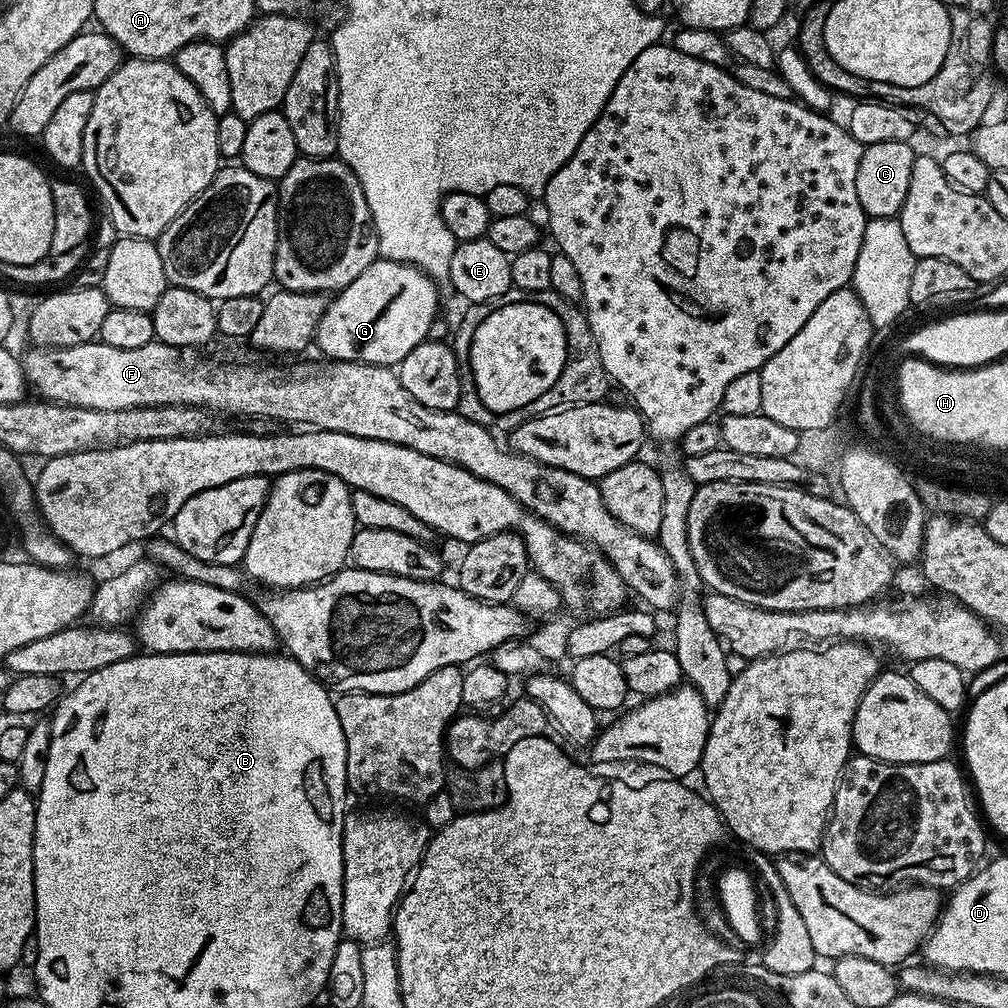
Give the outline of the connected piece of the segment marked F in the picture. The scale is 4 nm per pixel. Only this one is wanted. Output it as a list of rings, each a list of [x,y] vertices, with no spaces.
[[[89,342],[87,344],[79,344],[78,346],[70,346],[69,348],[41,348],[39,346],[29,347],[29,352],[22,356],[22,363],[24,365],[24,378],[29,385],[32,384],[36,387],[35,395],[43,398],[49,402],[57,404],[69,404],[75,408],[89,408],[90,410],[126,410],[127,408],[161,408],[167,404],[189,404],[195,408],[206,408],[213,413],[225,412],[228,416],[265,416],[268,420],[285,420],[285,425],[288,426],[307,426],[309,429],[315,430],[321,428],[322,430],[330,430],[331,432],[341,432],[342,434],[354,434],[358,438],[370,438],[371,440],[381,440],[382,442],[390,442],[398,446],[406,446],[410,450],[418,450],[418,454],[426,454],[433,456],[439,460],[449,460],[451,464],[457,464],[459,468],[465,468],[470,474],[474,474],[478,478],[482,478],[486,482],[490,482],[494,486],[498,486],[502,490],[509,492],[512,497],[521,504],[527,511],[531,512],[533,516],[537,516],[539,520],[545,520],[550,526],[554,526],[560,532],[566,533],[568,536],[575,536],[577,540],[583,540],[585,544],[591,544],[592,547],[597,548],[599,552],[604,553],[604,557],[612,563],[614,570],[618,570],[618,574],[623,578],[625,585],[629,589],[632,588],[645,600],[643,603],[649,609],[657,610],[656,608],[669,608],[675,609],[678,601],[678,594],[676,594],[676,584],[678,588],[678,577],[674,566],[670,562],[670,558],[661,550],[659,543],[655,539],[640,536],[637,532],[632,532],[622,522],[618,522],[618,518],[614,518],[614,514],[610,514],[610,510],[606,510],[606,502],[600,493],[600,486],[597,481],[587,480],[578,474],[570,474],[570,470],[562,470],[554,466],[546,466],[542,462],[538,462],[532,458],[519,456],[516,452],[509,450],[503,443],[500,444],[495,440],[497,437],[491,431],[482,426],[478,426],[478,422],[470,422],[466,418],[462,418],[460,413],[453,410],[451,412],[439,412],[438,410],[430,410],[426,406],[422,406],[410,394],[406,394],[406,390],[402,386],[399,375],[391,367],[383,368],[377,364],[359,364],[357,360],[334,360],[331,362],[323,362],[324,364],[296,364],[293,368],[223,368],[220,364],[211,364],[208,360],[195,360],[195,355],[185,354],[181,349],[170,346],[169,344],[161,344],[153,342],[146,346],[138,346],[138,350],[118,350],[118,346],[106,346],[99,342]]]

